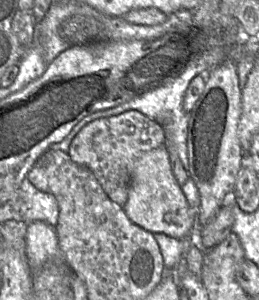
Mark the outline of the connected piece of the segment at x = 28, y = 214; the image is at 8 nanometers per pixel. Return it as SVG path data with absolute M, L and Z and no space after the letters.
M26 178L20 184L19 192L24 203L24 222L42 221L55 228L59 206L56 198L35 188Z

